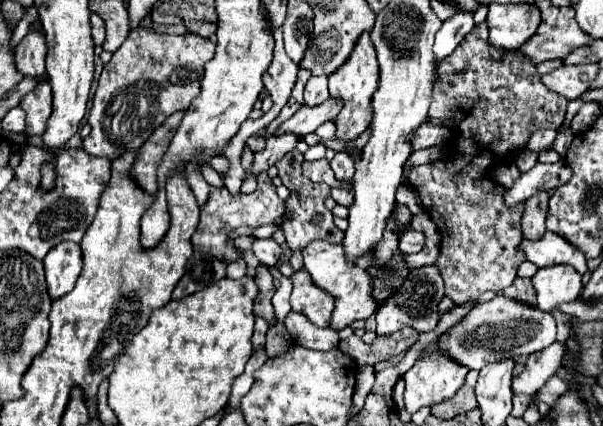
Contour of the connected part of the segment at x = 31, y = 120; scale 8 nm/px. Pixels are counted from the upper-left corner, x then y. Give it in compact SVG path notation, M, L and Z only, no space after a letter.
M42 79L38 87L22 99L20 107L26 111L26 135L42 135L46 131L46 121L52 113L50 83Z

